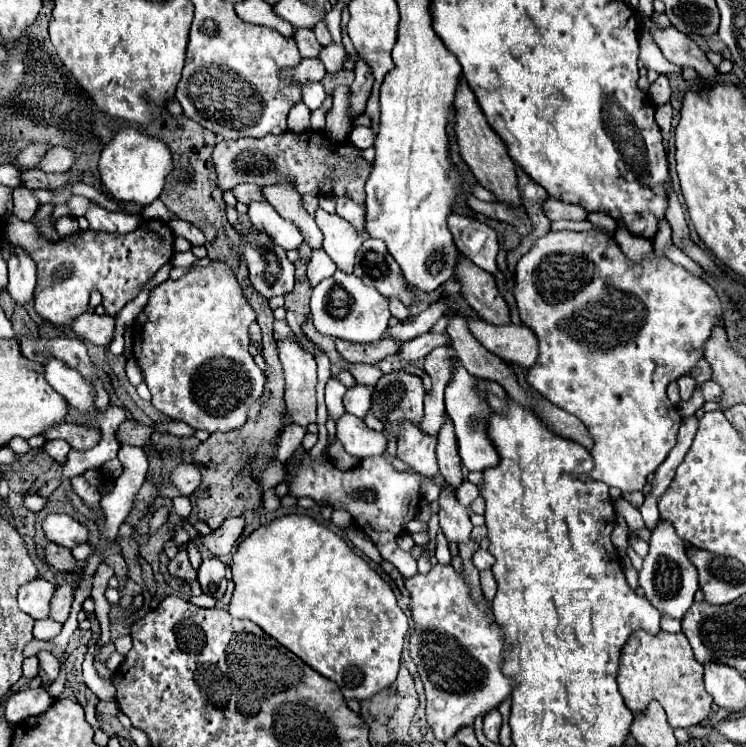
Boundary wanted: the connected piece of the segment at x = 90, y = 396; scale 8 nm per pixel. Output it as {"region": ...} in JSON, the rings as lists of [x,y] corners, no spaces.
{"region":[[[48,358],[44,364],[48,384],[62,394],[70,406],[80,410],[82,414],[94,408],[94,388],[68,364],[56,358]]]}

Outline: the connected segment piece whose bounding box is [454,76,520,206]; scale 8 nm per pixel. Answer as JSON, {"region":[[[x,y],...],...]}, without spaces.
{"region":[[[460,76],[460,80],[458,80],[454,108],[456,108],[456,138],[458,138],[458,146],[460,146],[460,156],[464,158],[464,162],[470,166],[470,170],[478,178],[478,184],[482,184],[484,188],[494,192],[500,202],[506,202],[510,206],[520,206],[520,192],[516,188],[514,162],[508,156],[502,138],[486,122],[486,116],[482,114],[482,108],[478,106],[476,96],[470,90],[470,86],[466,84],[464,76]]]}

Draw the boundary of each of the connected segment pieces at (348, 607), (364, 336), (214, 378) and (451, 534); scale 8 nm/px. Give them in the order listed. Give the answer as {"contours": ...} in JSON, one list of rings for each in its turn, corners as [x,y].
{"contours":[[[[302,514],[282,516],[244,538],[232,556],[230,568],[236,588],[228,612],[236,618],[252,620],[268,636],[304,660],[304,664],[328,676],[328,680],[340,686],[346,700],[370,700],[396,680],[404,636],[408,632],[406,614],[398,606],[390,584],[326,526]]],[[[336,270],[334,276],[322,280],[310,298],[312,322],[316,330],[324,336],[342,338],[348,342],[378,342],[388,328],[390,310],[388,300],[376,292],[376,288],[366,286],[358,276]]],[[[212,262],[204,268],[190,268],[178,280],[166,280],[150,292],[150,300],[132,326],[134,360],[138,362],[144,382],[152,392],[152,406],[172,420],[182,420],[196,430],[230,432],[244,426],[248,410],[264,392],[264,374],[248,352],[248,326],[256,312],[248,304],[236,274],[224,262]]],[[[446,484],[446,488],[442,488],[440,492],[440,528],[446,536],[448,542],[466,542],[470,538],[472,532],[472,522],[470,522],[470,514],[468,510],[456,500],[456,488],[452,488],[450,484]]]]}

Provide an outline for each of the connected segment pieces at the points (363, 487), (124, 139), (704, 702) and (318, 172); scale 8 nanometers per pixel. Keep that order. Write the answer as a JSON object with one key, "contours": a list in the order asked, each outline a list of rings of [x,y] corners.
{"contours":[[[[302,450],[302,458],[298,460],[296,452],[288,462],[286,480],[290,482],[290,494],[296,498],[312,498],[316,504],[332,504],[332,508],[342,508],[352,514],[356,524],[368,534],[368,538],[376,544],[378,552],[384,560],[392,562],[404,578],[414,576],[416,560],[410,556],[410,552],[398,550],[396,538],[406,530],[406,524],[415,518],[419,511],[420,482],[426,478],[422,474],[414,472],[398,472],[392,462],[386,456],[372,456],[364,458],[354,470],[338,470],[328,460],[326,454],[312,458],[306,450]]],[[[126,126],[118,130],[116,136],[110,140],[110,144],[102,150],[98,170],[100,180],[112,194],[112,198],[148,206],[160,196],[166,184],[166,176],[172,172],[172,154],[170,148],[160,138],[148,136],[138,128]]],[[[636,630],[628,642],[622,648],[620,654],[620,668],[618,668],[618,688],[624,696],[626,706],[632,712],[642,712],[642,708],[648,706],[650,700],[658,700],[662,704],[662,708],[666,710],[668,718],[670,718],[670,726],[672,728],[688,728],[692,724],[700,724],[702,720],[706,720],[710,716],[710,704],[712,704],[712,696],[704,690],[704,680],[702,680],[702,664],[694,658],[692,648],[688,644],[688,638],[678,632],[678,634],[670,634],[660,630],[656,636],[652,636],[650,632],[644,630]]],[[[286,130],[284,134],[278,136],[264,136],[264,138],[244,138],[244,140],[220,140],[214,148],[212,154],[212,164],[216,166],[218,174],[218,186],[224,190],[232,190],[234,186],[242,182],[252,182],[260,188],[264,186],[274,186],[278,182],[292,182],[296,192],[300,194],[314,194],[314,196],[348,196],[350,200],[356,200],[356,204],[364,204],[364,184],[372,172],[372,162],[364,160],[362,150],[356,148],[350,142],[350,150],[344,150],[342,144],[336,144],[328,140],[326,132],[316,132],[308,130],[302,134]]]]}

